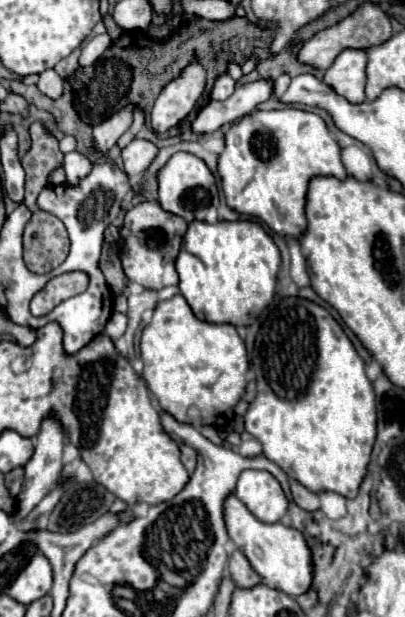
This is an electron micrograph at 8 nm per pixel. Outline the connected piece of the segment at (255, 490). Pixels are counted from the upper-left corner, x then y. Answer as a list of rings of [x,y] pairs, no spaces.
[[[244,470],[234,494],[262,522],[280,522],[288,512],[282,486],[266,470]]]

